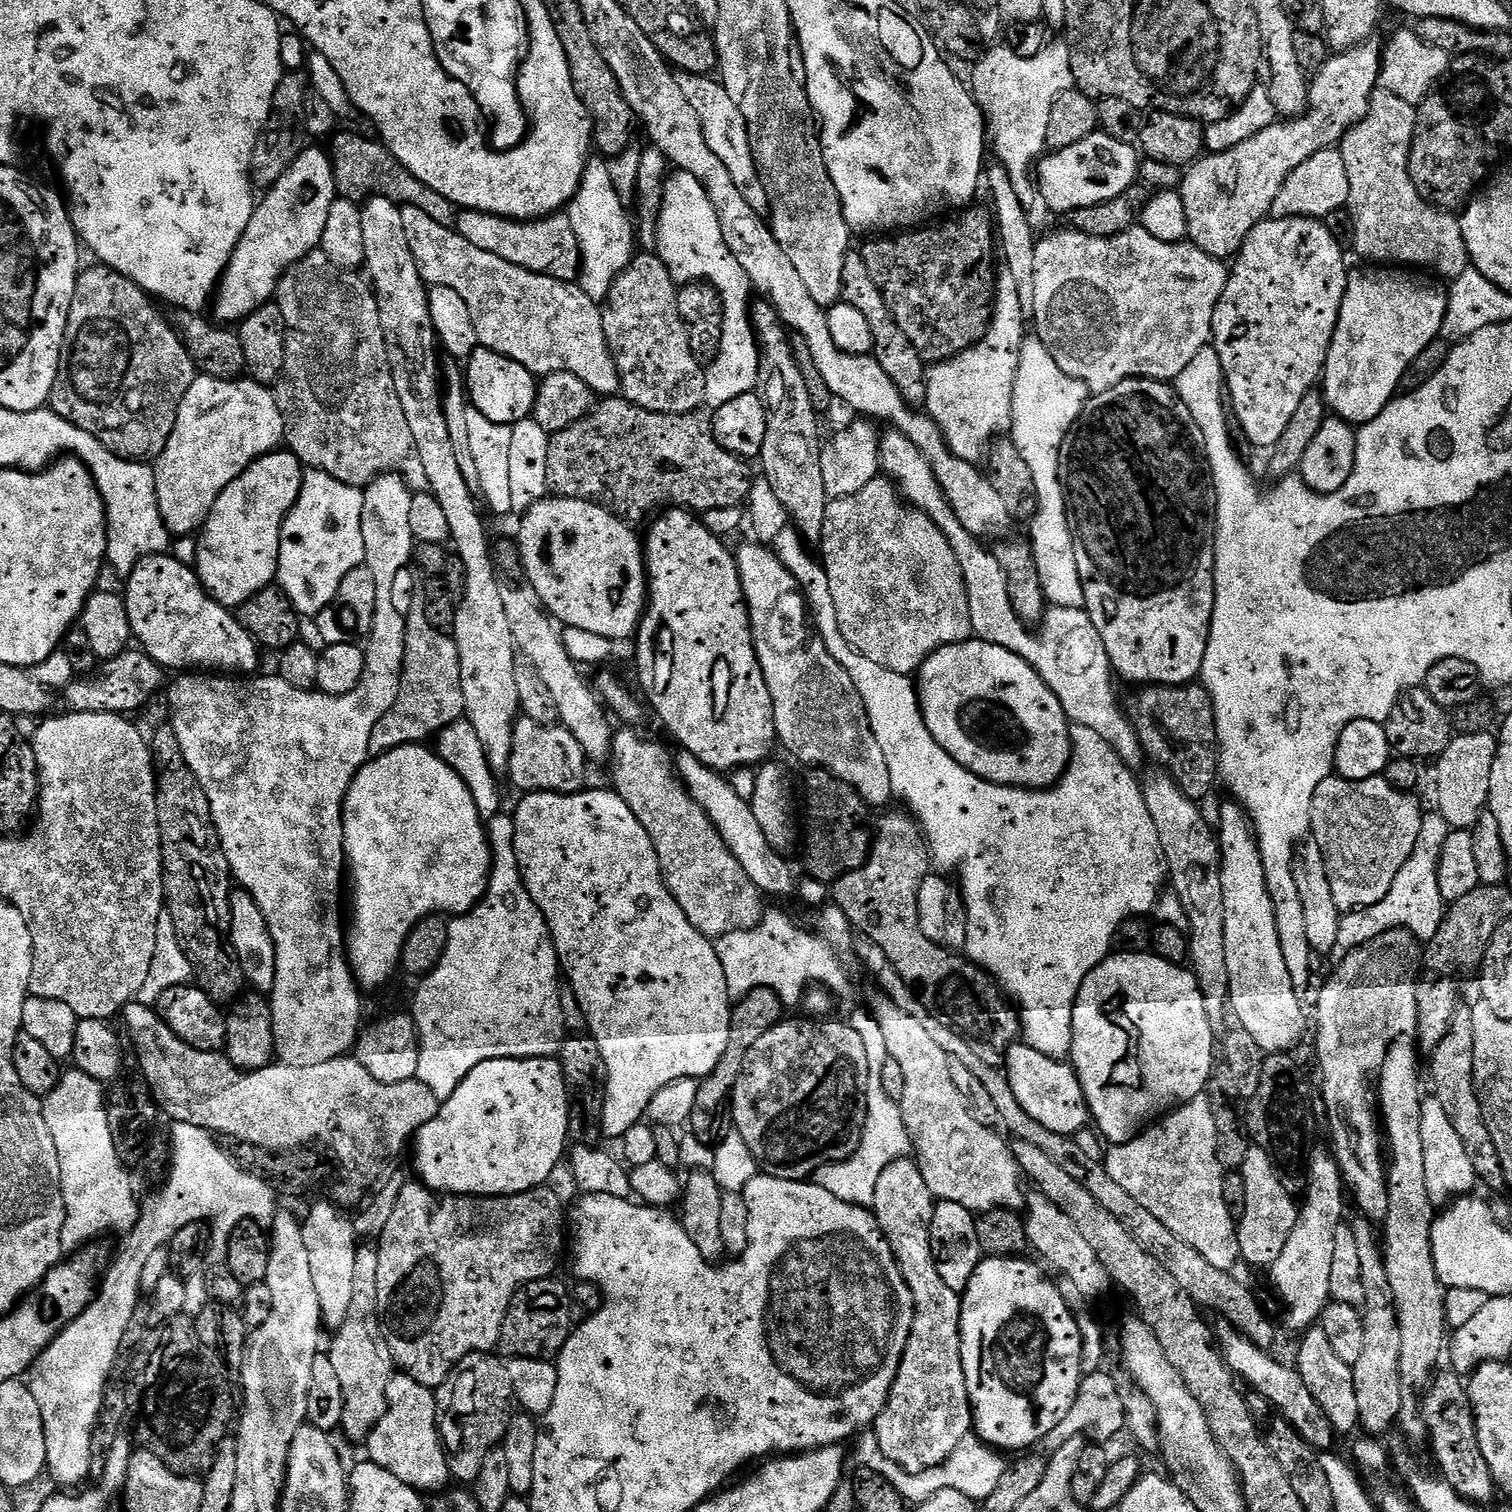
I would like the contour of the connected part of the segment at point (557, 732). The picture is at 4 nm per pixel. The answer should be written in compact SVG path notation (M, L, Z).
M527 718L517 719L512 734L512 757L506 769L507 775L512 775L517 793L585 791L588 767L588 755L569 728L539 724Z

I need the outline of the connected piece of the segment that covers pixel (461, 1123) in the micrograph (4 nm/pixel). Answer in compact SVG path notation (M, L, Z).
M535 1056L525 1060L491 1060L474 1066L458 1090L441 1103L440 1113L420 1127L414 1137L419 1183L449 1196L513 1196L545 1187L560 1159L565 1159L570 1144L569 1107L568 1084L559 1059Z

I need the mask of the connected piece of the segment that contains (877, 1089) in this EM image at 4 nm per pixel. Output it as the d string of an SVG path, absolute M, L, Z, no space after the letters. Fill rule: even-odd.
M873 1081L868 1085L868 1117L862 1134L862 1142L858 1150L850 1158L837 1164L829 1164L825 1169L819 1168L810 1178L811 1183L825 1185L834 1194L834 1198L842 1198L842 1202L870 1206L874 1202L874 1188L878 1186L878 1178L895 1160L903 1160L912 1152L912 1143L906 1130L906 1122L902 1122L900 1105L883 1086Z

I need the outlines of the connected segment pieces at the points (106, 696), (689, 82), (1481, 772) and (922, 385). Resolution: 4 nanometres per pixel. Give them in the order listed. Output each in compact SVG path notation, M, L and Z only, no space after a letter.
M125 650L113 660L105 660L99 665L93 676L85 680L76 678L67 688L63 689L62 696L68 703L67 707L73 712L119 712L133 714L144 704L144 696L152 696L164 684L165 669L161 668L154 658L145 656L143 651Z
M680 72L676 77L678 86L682 86L682 94L686 102L694 106L694 114L698 114L698 122L702 122L706 140L710 150L718 154L726 170L730 170L730 178L734 178L734 186L738 186L742 198L754 206L754 210L763 213L769 207L770 201L760 176L760 168L752 153L752 139L746 126L746 118L742 118L742 110L735 104L734 98L724 89L723 83L711 75L695 76L689 72Z
M1466 732L1453 735L1450 746L1435 761L1436 804L1442 818L1452 830L1476 827L1488 806L1490 770L1494 770L1497 737L1492 732Z
M849 251L844 269L842 270L842 290L840 300L843 303L854 306L854 310L862 310L872 327L872 338L874 341L874 355L879 360L882 370L890 374L890 378L898 390L903 394L909 404L916 406L928 399L928 381L926 379L926 361L914 350L914 346L905 337L904 331L896 325L892 311L888 309L888 303L884 301L882 290L872 277L872 271L868 269L863 255L859 251Z

